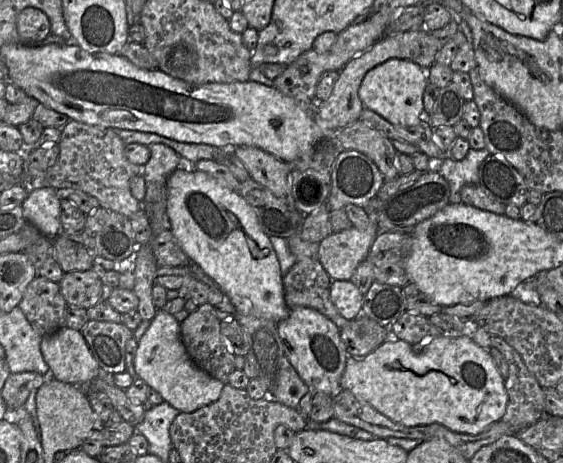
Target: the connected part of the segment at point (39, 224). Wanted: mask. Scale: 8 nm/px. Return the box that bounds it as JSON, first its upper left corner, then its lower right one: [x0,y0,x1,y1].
[21,186,63,238]

